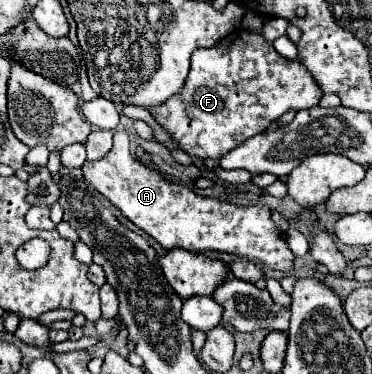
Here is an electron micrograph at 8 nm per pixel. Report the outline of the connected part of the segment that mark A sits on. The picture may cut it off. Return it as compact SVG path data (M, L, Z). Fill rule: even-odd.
M115 131L113 149L99 161L85 161L83 175L129 221L141 227L167 251L175 247L187 249L191 253L219 251L241 259L259 261L281 273L293 271L295 255L287 245L285 233L273 223L269 207L231 205L163 179L159 171L147 169L131 155L127 131Z

